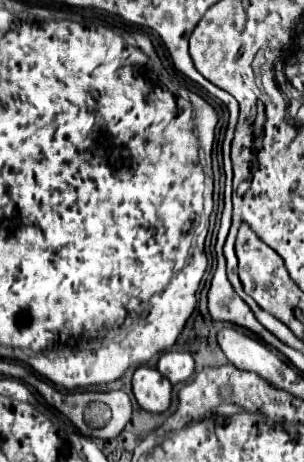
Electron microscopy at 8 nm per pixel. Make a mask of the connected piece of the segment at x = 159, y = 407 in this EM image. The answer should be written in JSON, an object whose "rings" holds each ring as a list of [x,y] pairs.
{"rings":[[[138,367],[132,377],[132,391],[138,405],[150,413],[162,413],[170,407],[172,385],[154,367]]]}

